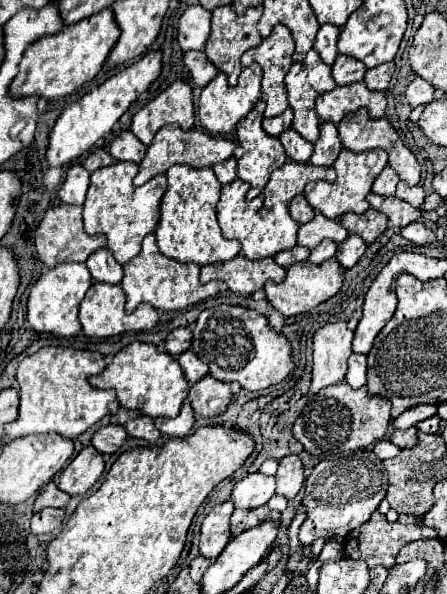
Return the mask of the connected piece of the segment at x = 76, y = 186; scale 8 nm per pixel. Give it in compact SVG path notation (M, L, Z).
M74 163L68 169L66 181L62 183L58 197L62 203L72 203L72 205L82 205L86 199L86 191L88 191L88 183L90 183L90 173L80 165Z

